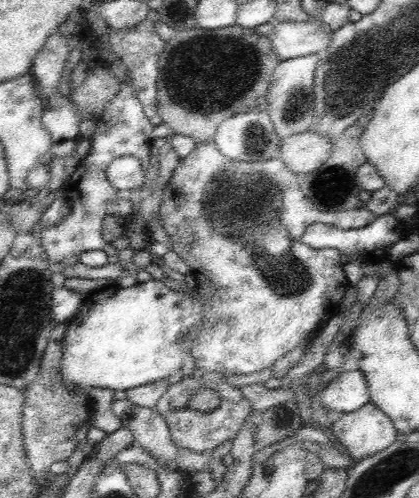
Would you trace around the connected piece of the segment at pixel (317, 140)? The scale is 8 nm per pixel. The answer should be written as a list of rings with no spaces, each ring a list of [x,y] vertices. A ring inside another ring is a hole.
[[[307,131],[285,137],[279,157],[289,170],[301,176],[315,171],[327,161],[331,145],[329,137]]]

